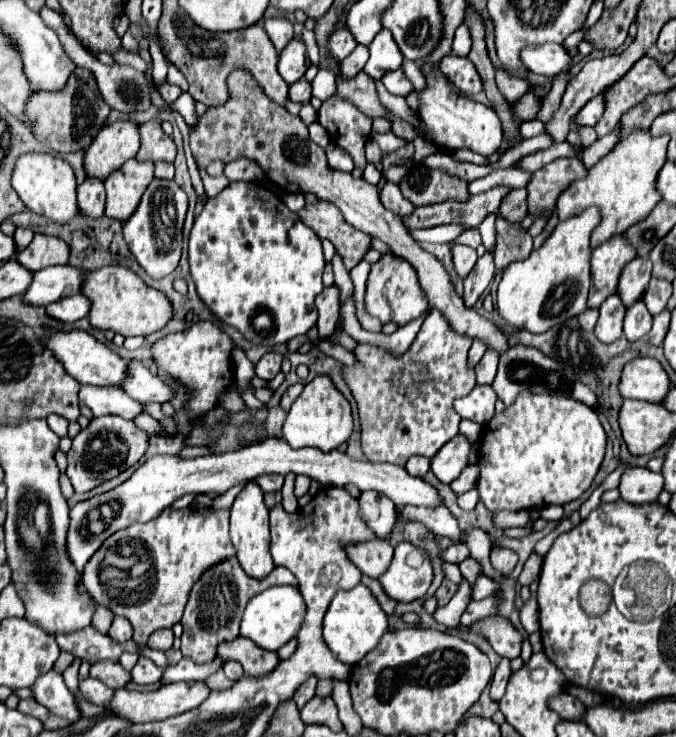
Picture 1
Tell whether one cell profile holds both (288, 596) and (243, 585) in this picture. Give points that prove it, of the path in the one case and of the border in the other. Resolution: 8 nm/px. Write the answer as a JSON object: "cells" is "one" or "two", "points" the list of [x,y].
{"cells":"two","points":[[239,636],[242,615],[250,599],[263,593],[270,587],[285,585],[299,588]]}

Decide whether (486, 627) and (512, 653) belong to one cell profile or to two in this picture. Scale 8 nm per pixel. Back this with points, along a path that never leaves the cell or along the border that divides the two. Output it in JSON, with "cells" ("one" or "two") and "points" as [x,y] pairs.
{"cells":"one","points":[[504,639],[511,653]]}

